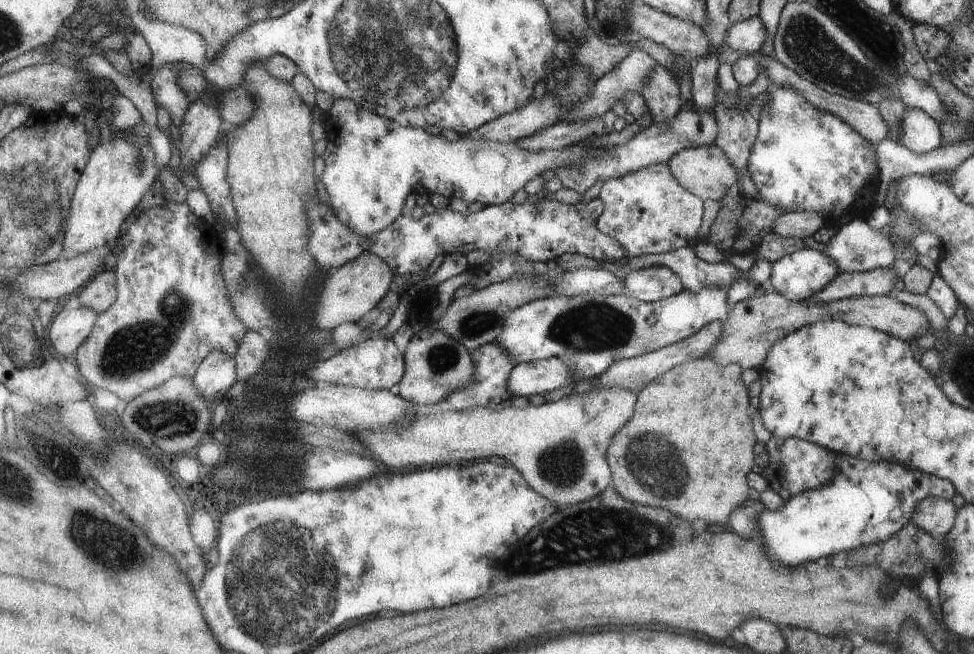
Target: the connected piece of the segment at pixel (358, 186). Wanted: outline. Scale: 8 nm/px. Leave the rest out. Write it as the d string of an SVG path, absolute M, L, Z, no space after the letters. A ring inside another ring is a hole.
M332 99L333 101L333 110L343 110L335 116L331 116L327 122L323 122L324 126L327 126L325 134L329 138L327 146L323 151L322 159L324 162L324 170L319 178L320 181L324 184L325 190L329 196L329 205L332 210L336 213L336 217L349 229L353 232L356 232L359 236L368 237L375 235L376 232L383 231L385 227L389 227L397 218L401 212L401 206L403 206L403 200L407 198L407 194L411 194L415 190L415 186L419 184L419 188L427 190L428 192L435 192L435 194L441 194L446 199L450 198L463 198L464 201L468 204L470 202L480 202L482 205L498 205L499 203L504 203L512 198L513 194L517 192L520 188L523 188L523 185L528 180L531 180L537 174L545 172L545 170L557 170L559 167L567 167L568 165L573 165L574 163L579 163L580 159L583 159L583 154L586 151L589 151L589 146L580 146L579 144L569 145L568 147L563 147L562 149L555 150L544 150L544 151L528 151L528 150L519 150L517 146L513 146L511 143L500 143L500 142L487 142L486 140L459 140L451 142L449 140L443 140L441 135L431 136L427 134L425 130L419 130L419 128L411 127L402 127L397 124L396 121L387 120L384 117L378 116L363 108L359 108L357 104L353 104L351 100L343 99Z

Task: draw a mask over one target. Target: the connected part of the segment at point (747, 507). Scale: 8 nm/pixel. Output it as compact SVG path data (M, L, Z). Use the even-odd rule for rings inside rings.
M745 499L728 516L727 530L741 538L759 538L758 517L765 510L761 501Z

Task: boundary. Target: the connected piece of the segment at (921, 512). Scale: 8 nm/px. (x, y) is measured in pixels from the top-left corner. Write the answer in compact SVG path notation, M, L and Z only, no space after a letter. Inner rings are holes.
M929 496L916 503L910 523L932 537L942 537L951 530L956 510L950 500Z

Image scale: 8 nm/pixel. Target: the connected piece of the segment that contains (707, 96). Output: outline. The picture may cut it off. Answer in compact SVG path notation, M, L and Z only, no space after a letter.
M709 52L691 67L690 99L701 110L712 110L715 104L716 73L719 66L717 52Z

